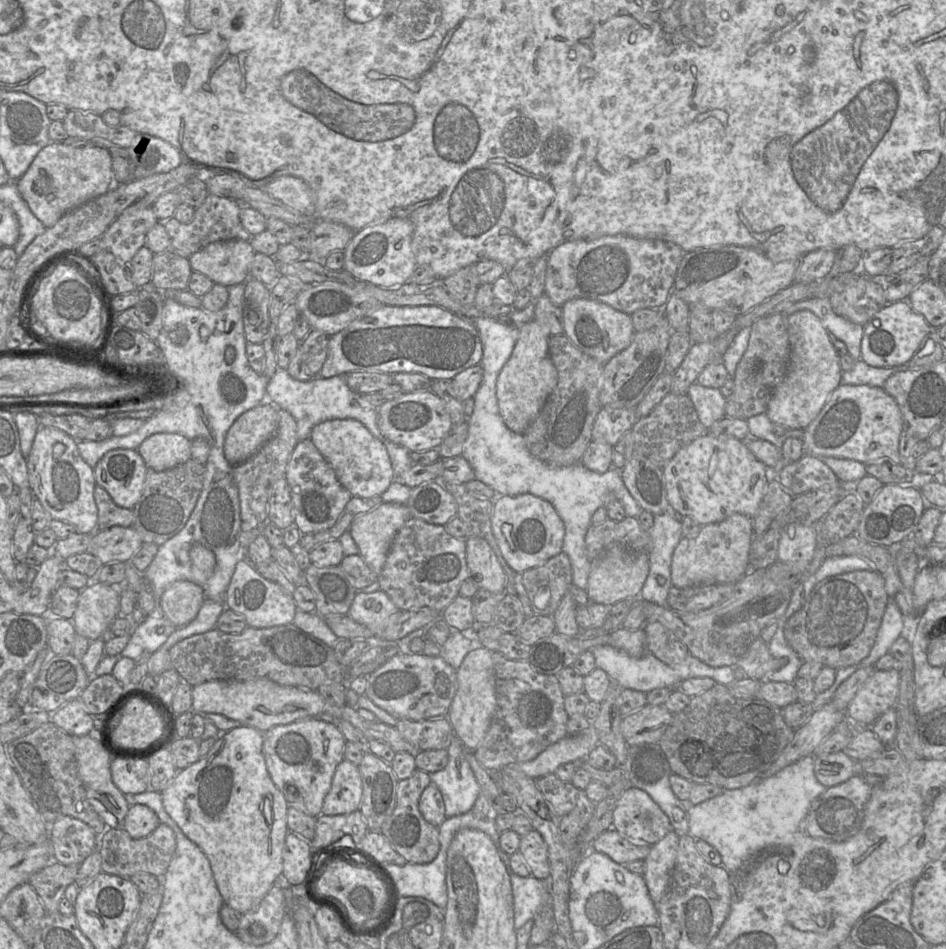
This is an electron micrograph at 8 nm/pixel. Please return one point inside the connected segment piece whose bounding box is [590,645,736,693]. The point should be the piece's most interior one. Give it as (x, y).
(647, 673)

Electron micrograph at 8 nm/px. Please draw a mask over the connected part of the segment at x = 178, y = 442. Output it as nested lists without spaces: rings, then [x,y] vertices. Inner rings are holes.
[[[155,433],[137,451],[147,468],[161,472],[191,459],[191,440],[178,433]]]

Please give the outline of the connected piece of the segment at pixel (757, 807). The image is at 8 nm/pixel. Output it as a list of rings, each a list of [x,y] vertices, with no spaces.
[[[808,755],[786,766],[773,776],[759,779],[746,787],[724,790],[721,794],[697,805],[693,805],[689,800],[681,801],[688,810],[688,834],[713,846],[721,856],[721,866],[727,871],[737,870],[744,861],[768,845],[791,847],[793,835],[802,830],[802,822],[812,801],[827,789],[814,774],[814,758],[813,755]]]

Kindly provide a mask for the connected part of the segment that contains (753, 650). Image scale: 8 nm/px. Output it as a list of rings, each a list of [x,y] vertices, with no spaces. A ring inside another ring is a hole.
[[[759,637],[751,643],[736,665],[740,666],[748,677],[761,680],[767,673],[777,671],[787,663],[786,657],[773,657],[769,652],[768,644]]]

